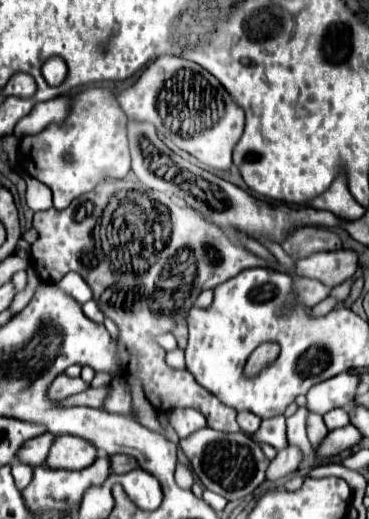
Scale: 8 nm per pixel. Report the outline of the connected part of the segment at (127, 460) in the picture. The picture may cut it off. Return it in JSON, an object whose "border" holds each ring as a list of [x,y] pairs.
{"border":[[[115,454],[115,456],[109,456],[109,462],[111,462],[111,470],[115,474],[125,474],[133,468],[137,468],[137,460],[131,458],[131,456],[125,456],[125,454]]]}

